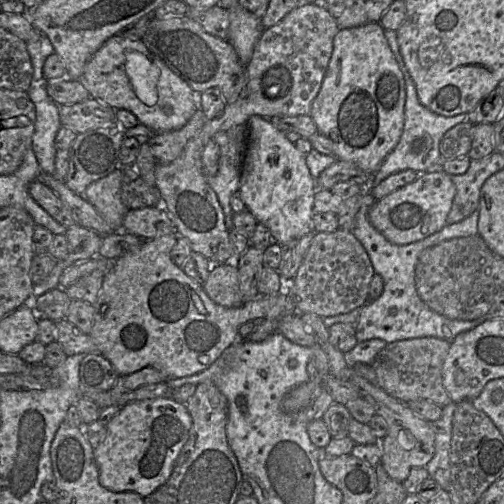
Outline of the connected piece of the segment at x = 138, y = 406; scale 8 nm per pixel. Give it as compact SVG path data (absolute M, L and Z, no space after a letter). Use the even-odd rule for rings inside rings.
M159 397L154 399L138 400L122 406L119 413L115 415L105 426L106 436L103 441L94 449L94 459L98 466L98 477L100 484L108 490L114 492L133 491L142 497L148 496L170 477L180 452L189 438L191 425L192 418L187 410L185 403L181 403L175 400L173 397Z

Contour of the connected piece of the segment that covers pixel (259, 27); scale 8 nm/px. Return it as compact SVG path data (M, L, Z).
M239 4L228 11L230 26L227 40L235 48L241 63L247 66L265 28L260 17Z

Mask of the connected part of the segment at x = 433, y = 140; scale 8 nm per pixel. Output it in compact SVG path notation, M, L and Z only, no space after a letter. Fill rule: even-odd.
M408 69L404 72L406 77L404 78L406 85L404 130L397 146L388 154L380 169L371 177L370 186L377 185L390 175L404 170L414 170L419 174L442 170L441 166L444 160L440 153L440 142L444 134L454 126L469 120L467 114L445 117L424 107L418 99L416 87Z

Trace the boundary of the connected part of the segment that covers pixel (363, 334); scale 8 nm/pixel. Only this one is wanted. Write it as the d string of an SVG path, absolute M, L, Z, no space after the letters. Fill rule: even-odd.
M364 189L360 195L360 209L356 215L355 227L352 232L367 251L375 273L383 278L384 290L378 298L368 299L362 306L359 319L354 324L357 341L363 342L376 338L382 339L388 344L403 339L430 336L445 339L451 343L458 334L471 330L483 323L485 321L483 318L455 320L435 312L419 297L415 282L415 267L422 251L446 240L478 234L479 208L467 218L453 224L447 224L438 232L420 241L397 245L388 241L370 223L368 212L375 201L369 191ZM392 308L397 310L395 315L390 313Z

